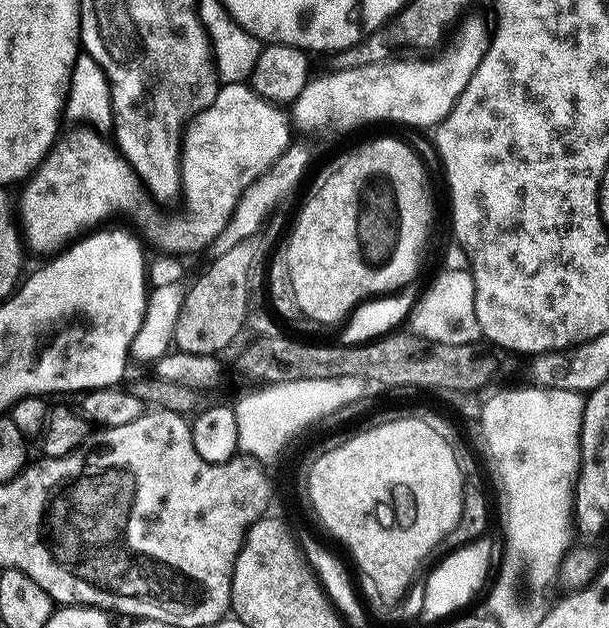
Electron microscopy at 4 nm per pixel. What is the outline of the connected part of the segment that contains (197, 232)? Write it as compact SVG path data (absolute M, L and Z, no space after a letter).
M224 84L220 88L217 99L213 99L209 107L205 107L187 121L181 133L179 180L184 209L180 217L166 217L165 214L159 213L160 206L149 199L149 193L143 182L139 180L139 176L133 171L133 167L108 138L107 142L98 133L98 128L71 129L68 133L66 130L52 145L50 153L43 158L39 168L26 178L19 201L17 197L18 224L27 225L26 248L30 252L32 249L35 253L58 254L80 235L102 226L102 221L110 213L115 213L127 205L131 213L139 213L143 209L143 218L139 221L139 229L143 232L142 240L148 246L149 244L156 245L163 252L160 254L191 253L195 248L201 249L209 241L214 242L219 234L226 230L227 221L235 210L235 203L245 191L245 187L249 187L249 183L253 183L260 173L265 173L270 165L286 151L289 144L287 125L289 129L289 121L284 110L256 95L250 84Z

